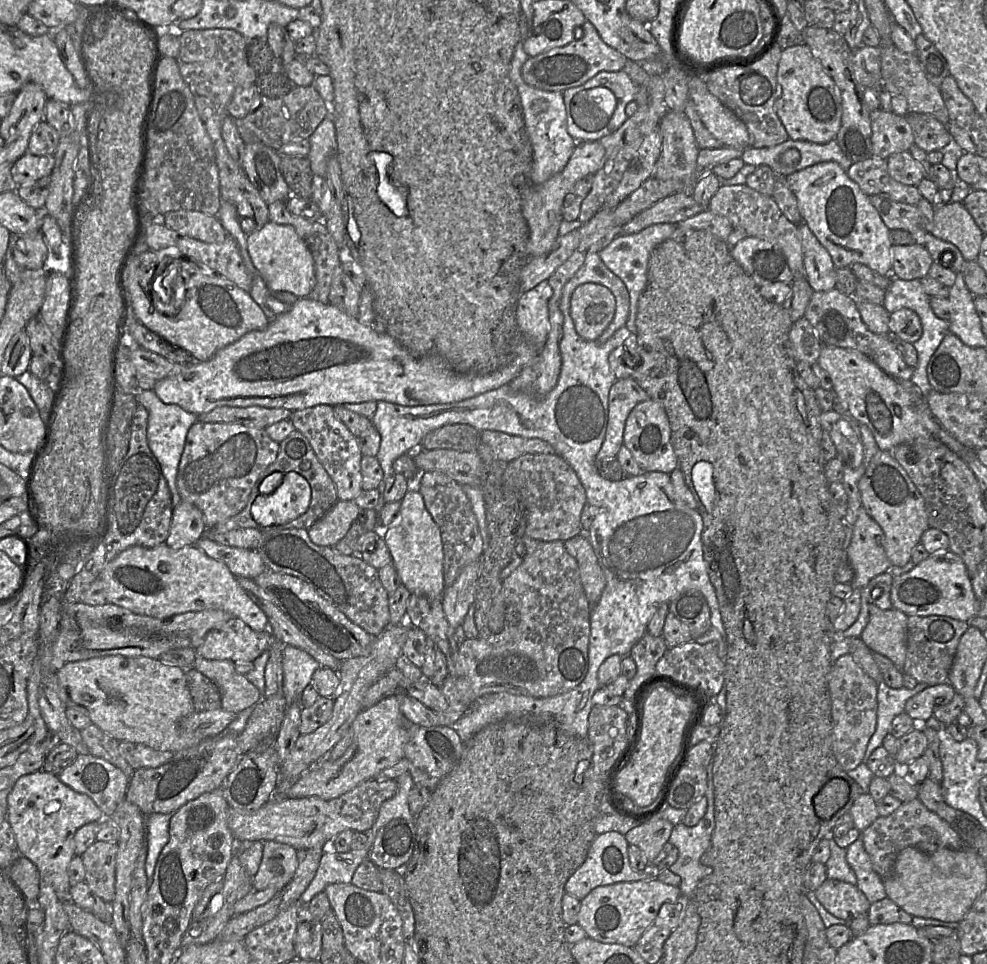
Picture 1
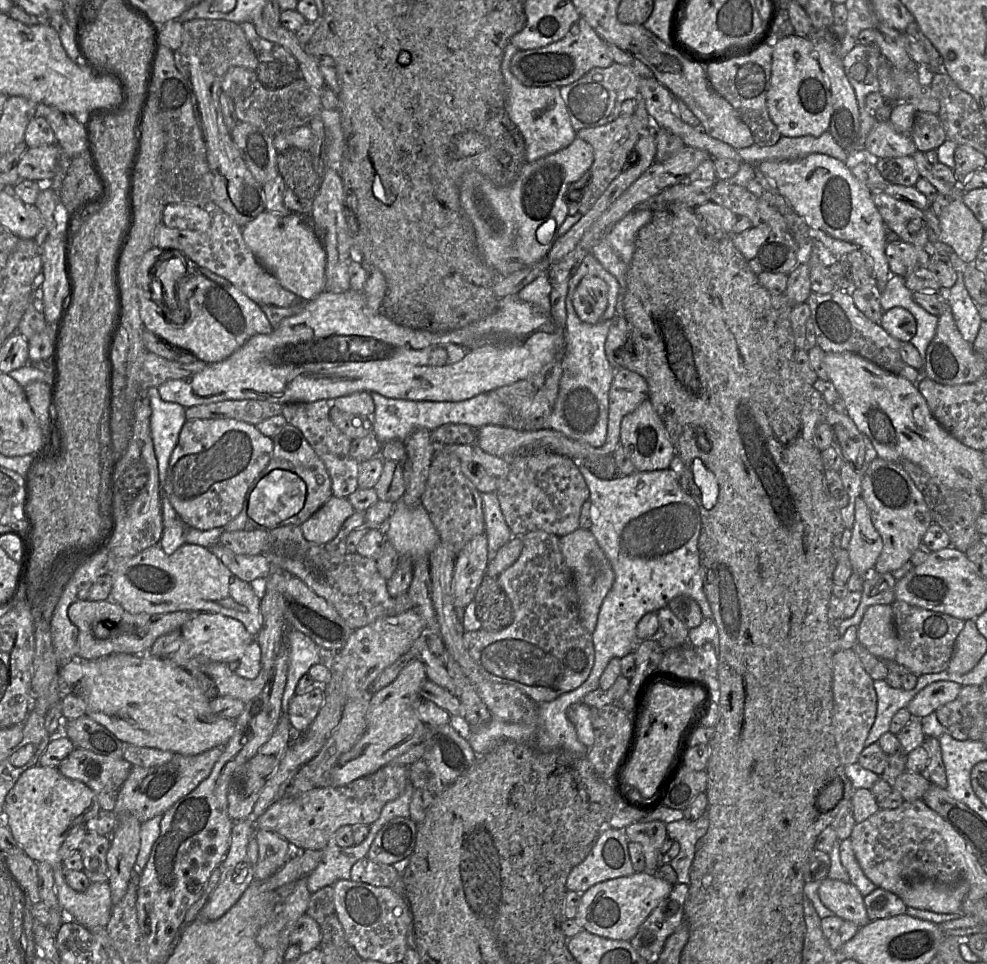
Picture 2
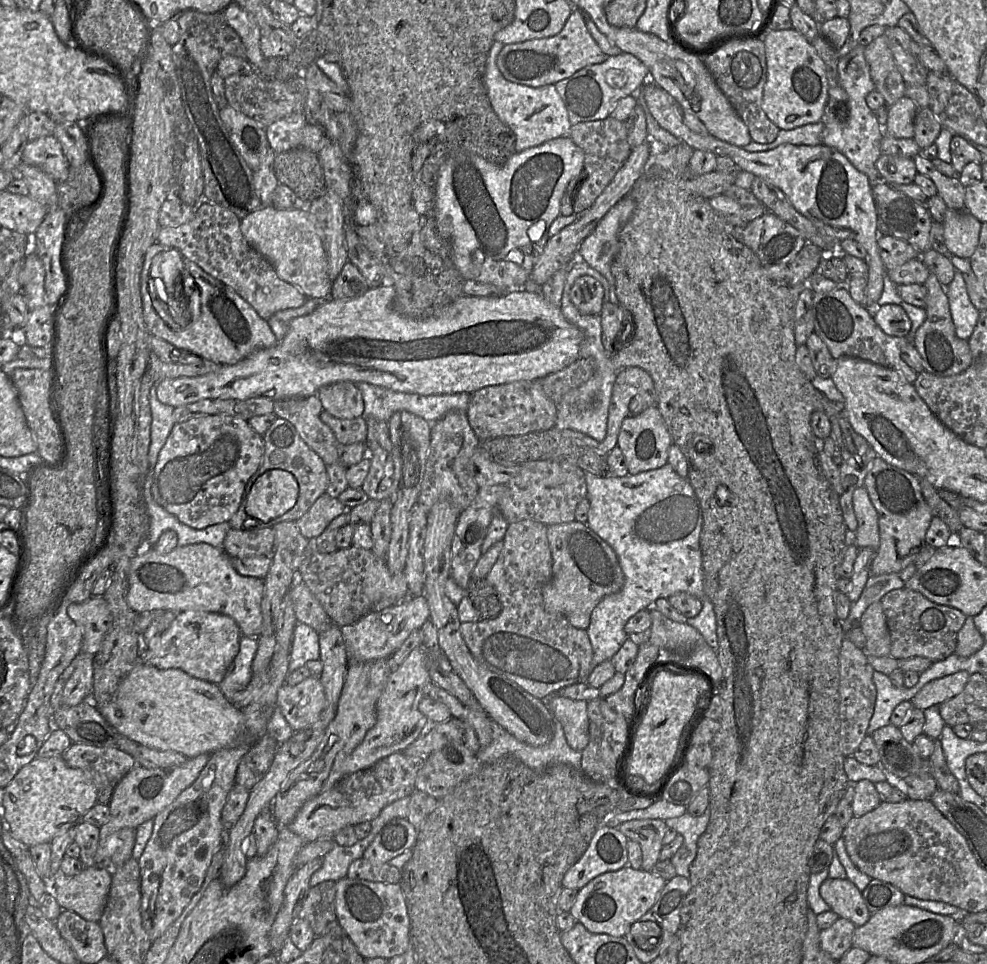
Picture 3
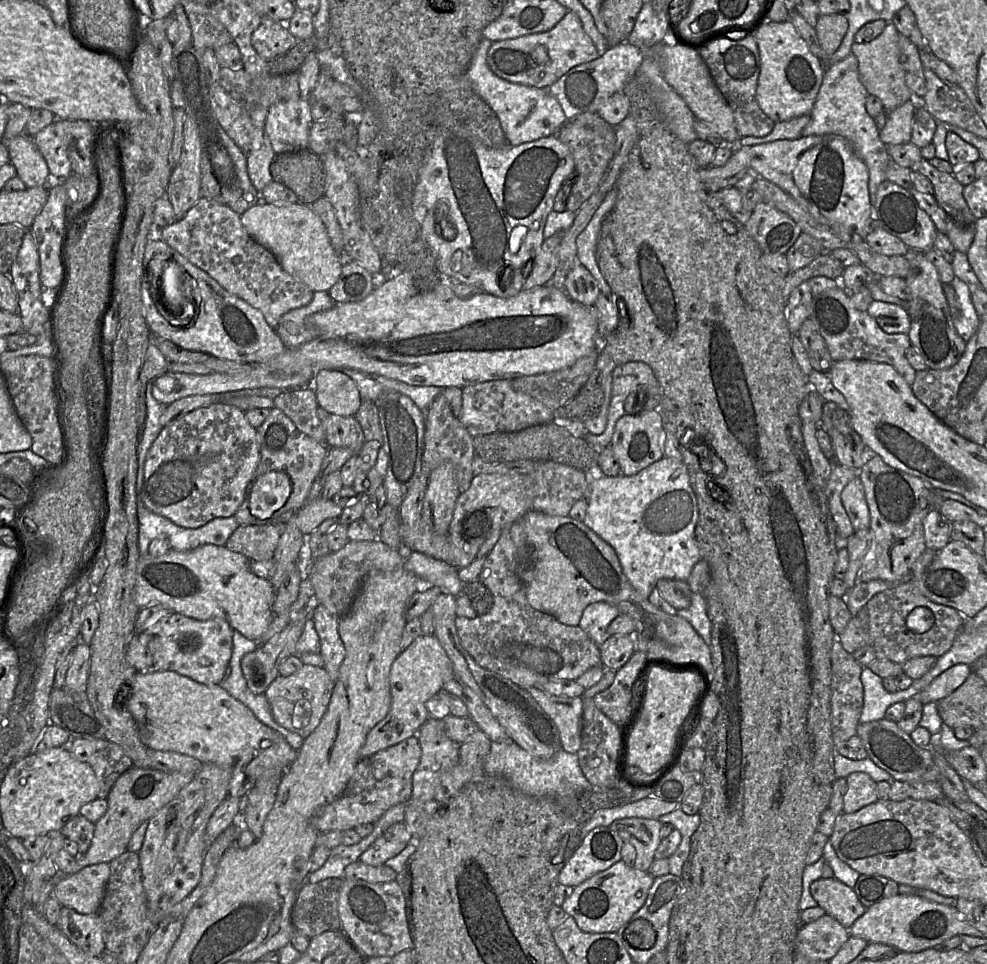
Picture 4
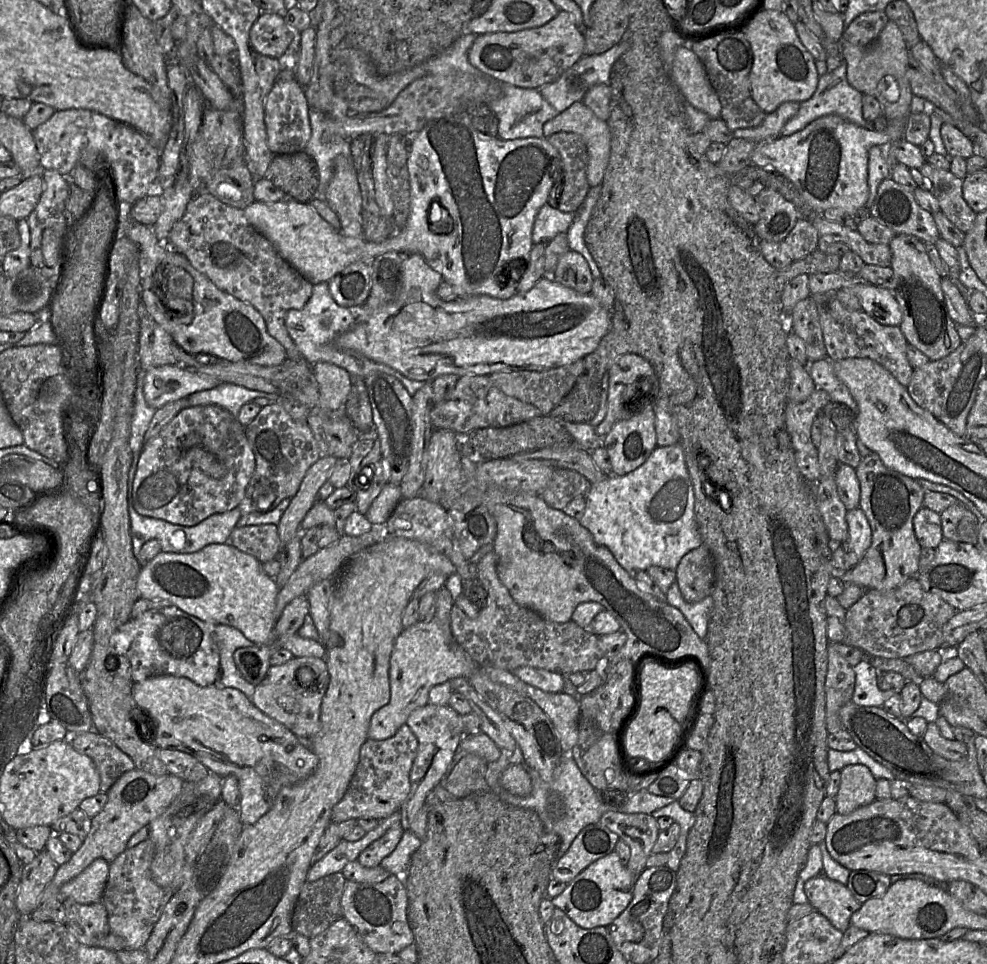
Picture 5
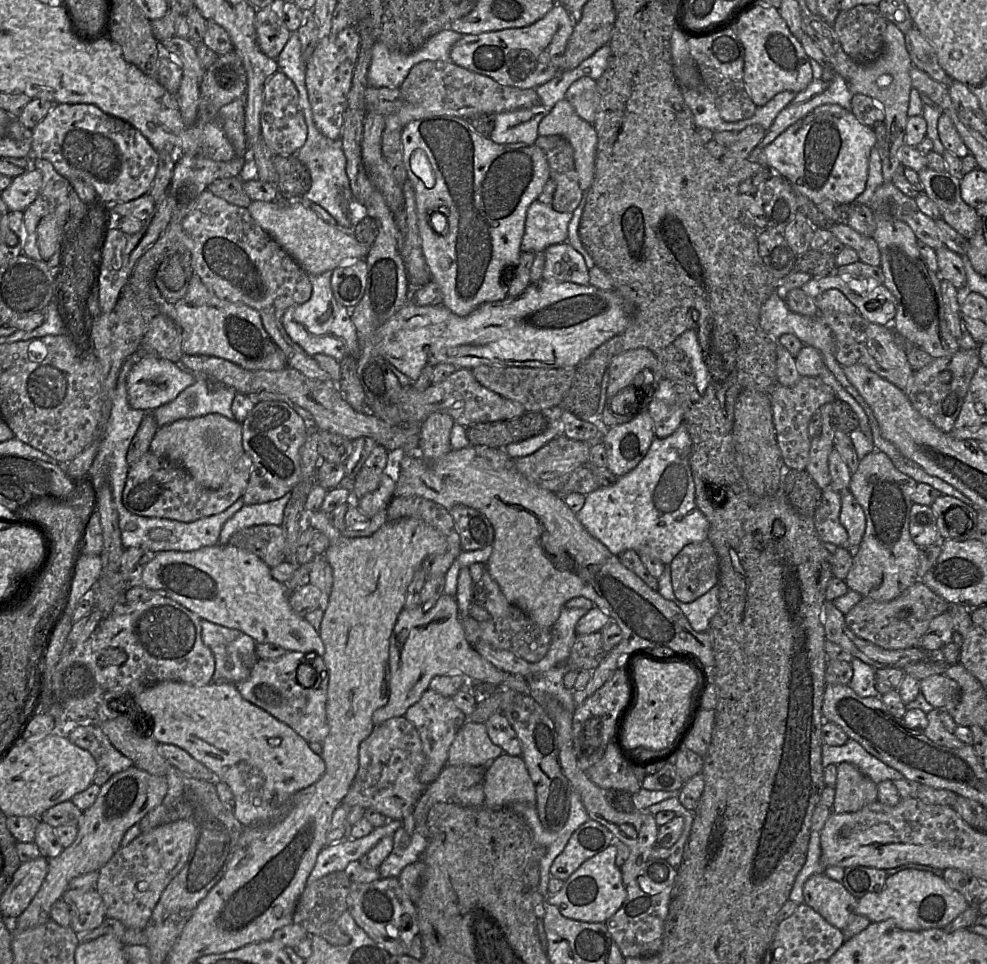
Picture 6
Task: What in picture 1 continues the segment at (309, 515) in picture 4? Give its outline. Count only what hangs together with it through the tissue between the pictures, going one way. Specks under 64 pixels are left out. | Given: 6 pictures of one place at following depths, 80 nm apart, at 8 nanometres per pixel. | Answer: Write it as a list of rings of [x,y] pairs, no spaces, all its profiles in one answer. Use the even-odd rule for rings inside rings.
[[[338,500],[307,530],[309,538],[316,545],[333,548],[347,534],[360,511],[354,501]]]

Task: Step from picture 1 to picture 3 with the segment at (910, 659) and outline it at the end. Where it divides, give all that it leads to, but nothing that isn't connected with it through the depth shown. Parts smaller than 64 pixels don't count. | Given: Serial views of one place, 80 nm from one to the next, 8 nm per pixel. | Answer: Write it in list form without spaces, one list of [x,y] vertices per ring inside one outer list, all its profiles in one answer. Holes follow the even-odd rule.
[[[907,587],[892,590],[880,601],[891,637],[890,656],[896,660],[916,656],[941,661],[955,652],[957,635],[967,616],[960,610],[939,605]]]

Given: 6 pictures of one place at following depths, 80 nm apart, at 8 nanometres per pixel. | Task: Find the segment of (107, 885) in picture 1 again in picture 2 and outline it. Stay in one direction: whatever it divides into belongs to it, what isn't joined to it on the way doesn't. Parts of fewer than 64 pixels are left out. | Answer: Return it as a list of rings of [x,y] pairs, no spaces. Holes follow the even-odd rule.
[[[88,831],[79,845],[83,872],[91,883],[108,882],[107,852],[111,846],[111,836],[102,836]]]

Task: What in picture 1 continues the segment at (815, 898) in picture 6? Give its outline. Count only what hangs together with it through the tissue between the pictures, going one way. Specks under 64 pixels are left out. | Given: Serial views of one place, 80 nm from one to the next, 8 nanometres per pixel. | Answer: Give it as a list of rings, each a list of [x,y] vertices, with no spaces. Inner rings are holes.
[[[826,879],[816,890],[820,904],[834,917],[844,921],[868,914],[870,903],[856,884]]]

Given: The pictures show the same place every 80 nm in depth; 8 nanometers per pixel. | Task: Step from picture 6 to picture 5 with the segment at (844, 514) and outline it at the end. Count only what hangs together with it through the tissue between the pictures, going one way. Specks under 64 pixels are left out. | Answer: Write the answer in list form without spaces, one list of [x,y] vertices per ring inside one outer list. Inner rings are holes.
[[[858,507],[846,514],[848,538],[842,543],[849,571],[856,566],[871,545],[872,529],[864,511]]]

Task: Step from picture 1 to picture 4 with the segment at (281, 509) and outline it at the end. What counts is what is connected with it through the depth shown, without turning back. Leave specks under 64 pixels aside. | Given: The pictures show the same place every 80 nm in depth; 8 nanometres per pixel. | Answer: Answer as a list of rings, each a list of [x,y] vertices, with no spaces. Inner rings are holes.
[[[283,471],[261,475],[252,488],[249,508],[257,519],[269,519],[288,501],[292,492],[291,479]]]

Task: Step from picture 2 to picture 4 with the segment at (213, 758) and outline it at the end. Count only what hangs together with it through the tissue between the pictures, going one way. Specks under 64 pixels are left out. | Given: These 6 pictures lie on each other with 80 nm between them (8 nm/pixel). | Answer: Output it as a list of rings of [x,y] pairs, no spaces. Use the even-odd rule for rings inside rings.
[[[132,766],[122,773],[107,796],[107,811],[95,822],[90,847],[84,854],[74,856],[76,859],[74,873],[89,865],[110,863],[128,850],[127,845],[137,828],[174,799],[179,791],[192,781],[194,776],[195,774],[192,773],[164,772],[136,766]]]

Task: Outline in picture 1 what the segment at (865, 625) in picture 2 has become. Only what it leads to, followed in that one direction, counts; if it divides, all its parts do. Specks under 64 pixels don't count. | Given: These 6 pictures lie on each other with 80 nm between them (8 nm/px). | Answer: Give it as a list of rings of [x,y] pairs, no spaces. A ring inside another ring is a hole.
[[[870,606],[869,622],[861,634],[861,640],[872,652],[890,659],[902,670],[907,654],[908,615],[895,609],[882,610]]]

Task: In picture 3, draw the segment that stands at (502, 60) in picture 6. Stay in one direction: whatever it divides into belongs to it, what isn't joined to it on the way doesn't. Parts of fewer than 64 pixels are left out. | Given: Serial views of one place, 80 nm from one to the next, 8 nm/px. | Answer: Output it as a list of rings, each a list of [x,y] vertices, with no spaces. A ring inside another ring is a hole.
[[[573,9],[562,30],[551,37],[527,40],[519,43],[506,44],[497,57],[497,66],[503,76],[517,84],[540,87],[555,84],[565,78],[572,76],[578,70],[592,64],[600,64],[607,58],[599,48],[585,23],[585,16],[579,9]]]

